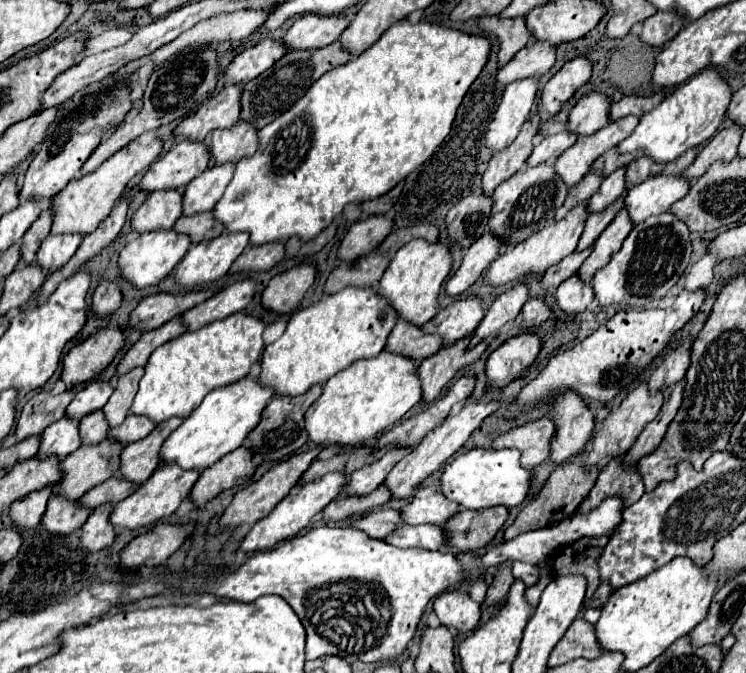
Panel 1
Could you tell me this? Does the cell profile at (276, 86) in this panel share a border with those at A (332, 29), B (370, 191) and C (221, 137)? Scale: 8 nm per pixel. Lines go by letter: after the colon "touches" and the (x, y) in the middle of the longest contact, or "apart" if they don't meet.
A: touches (312, 48)
B: touches (304, 94)
C: touches (249, 123)

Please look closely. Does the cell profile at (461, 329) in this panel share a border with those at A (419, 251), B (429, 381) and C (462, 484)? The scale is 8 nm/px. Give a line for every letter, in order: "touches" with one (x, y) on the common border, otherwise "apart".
A: touches (429, 320)
B: touches (455, 342)
C: apart

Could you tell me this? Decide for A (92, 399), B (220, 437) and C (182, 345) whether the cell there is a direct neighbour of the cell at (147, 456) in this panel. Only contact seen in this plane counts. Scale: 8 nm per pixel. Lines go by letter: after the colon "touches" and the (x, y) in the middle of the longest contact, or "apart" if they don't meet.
A: apart
B: touches (165, 439)
C: touches (170, 418)

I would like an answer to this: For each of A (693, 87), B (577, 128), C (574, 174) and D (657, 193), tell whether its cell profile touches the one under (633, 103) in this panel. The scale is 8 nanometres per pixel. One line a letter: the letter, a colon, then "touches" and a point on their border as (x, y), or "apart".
A: touches (656, 106)
B: touches (608, 112)
C: touches (624, 116)
D: apart

